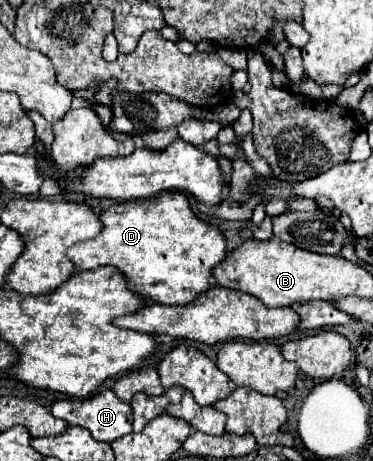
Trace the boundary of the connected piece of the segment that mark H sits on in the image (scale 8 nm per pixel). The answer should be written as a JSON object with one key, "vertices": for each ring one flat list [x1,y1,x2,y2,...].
{"vertices":[[103,390,89,398,67,398,59,400,51,406,51,414,55,418,65,420,71,426,81,426,91,432,91,436,99,442,113,442,129,432,133,432,133,410,127,402,119,400,113,390]]}

